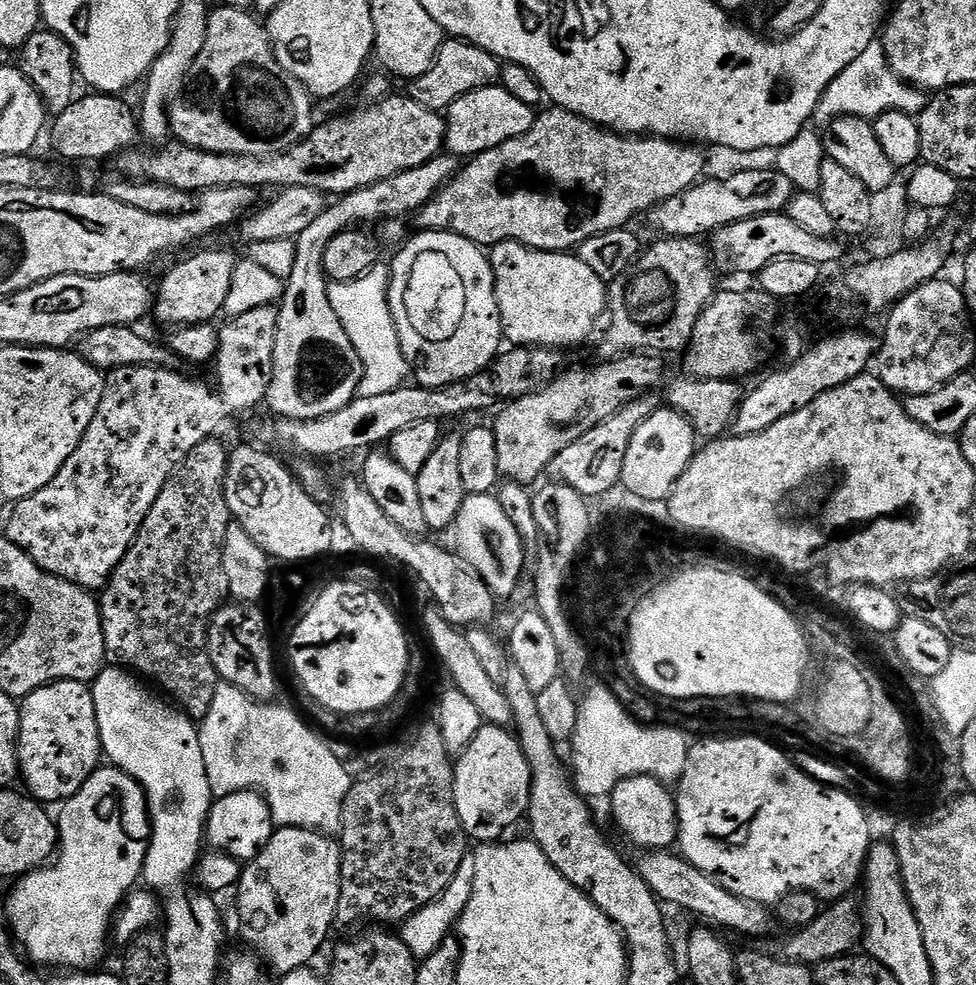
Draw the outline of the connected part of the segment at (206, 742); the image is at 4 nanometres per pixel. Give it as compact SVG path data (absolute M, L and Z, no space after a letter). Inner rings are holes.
M222 682L214 690L214 702L210 702L208 713L198 724L202 762L206 762L206 778L210 778L213 797L255 790L266 797L272 810L273 825L311 828L325 834L339 833L342 806L354 783L346 774L345 761L332 753L331 746L319 736L321 733L311 723L308 725L298 713L276 703L253 700L233 684Z

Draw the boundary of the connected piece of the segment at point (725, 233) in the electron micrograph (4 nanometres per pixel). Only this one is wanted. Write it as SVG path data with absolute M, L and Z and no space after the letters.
M787 214L755 216L737 224L728 224L725 228L719 228L718 231L711 233L711 240L715 259L719 263L721 260L728 268L737 268L740 272L752 272L752 274L758 274L769 262L783 256L802 258L806 262L814 262L821 266L832 264L844 256L844 248L839 244L841 243L839 239L809 234Z

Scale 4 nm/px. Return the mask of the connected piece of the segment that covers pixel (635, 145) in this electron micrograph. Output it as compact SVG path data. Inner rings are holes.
M552 106L549 109L549 112L541 111L537 115L534 126L530 126L526 134L518 138L510 138L510 142L502 142L502 146L494 146L494 150L486 150L482 154L471 157L456 173L454 179L445 184L436 197L423 204L420 211L415 213L414 221L416 220L417 224L415 227L420 230L453 232L481 246L491 246L500 244L504 240L513 240L528 248L537 248L539 252L572 252L579 249L580 244L586 242L586 238L594 238L594 234L606 234L610 230L618 230L631 225L630 222L635 216L640 216L643 212L644 215L651 213L657 204L666 202L682 194L686 189L693 188L695 184L701 183L705 175L703 174L704 156L700 153L703 151L695 143L647 134L621 134L602 128L598 124L591 124L589 120L583 120L578 114L567 112L564 108Z

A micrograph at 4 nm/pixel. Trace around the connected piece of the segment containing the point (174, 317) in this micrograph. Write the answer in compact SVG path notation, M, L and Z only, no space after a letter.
M208 248L180 260L154 292L154 316L168 326L207 324L224 311L238 256L224 248Z

